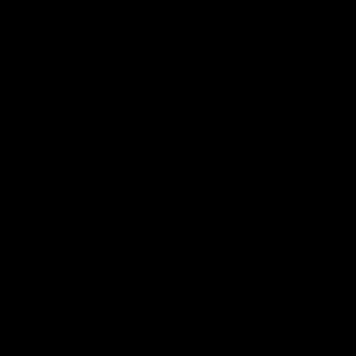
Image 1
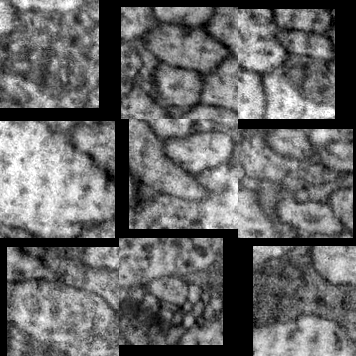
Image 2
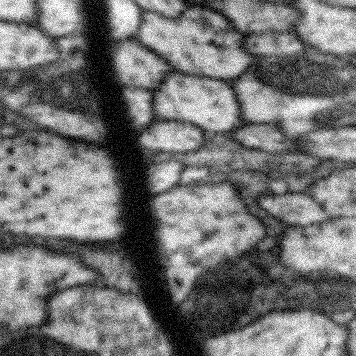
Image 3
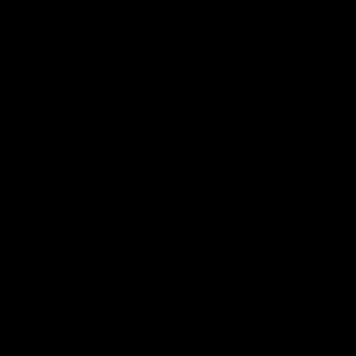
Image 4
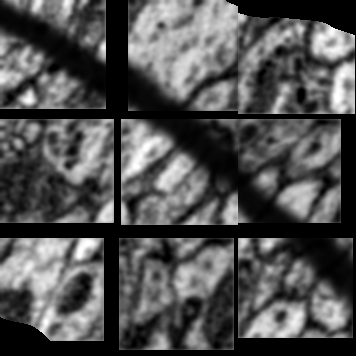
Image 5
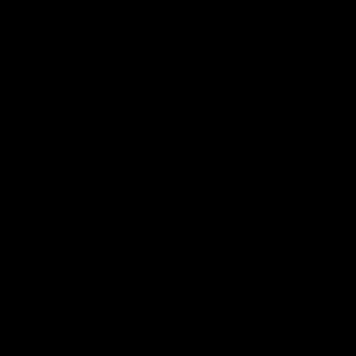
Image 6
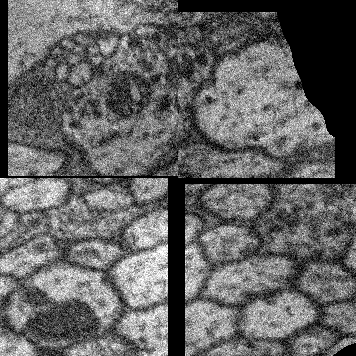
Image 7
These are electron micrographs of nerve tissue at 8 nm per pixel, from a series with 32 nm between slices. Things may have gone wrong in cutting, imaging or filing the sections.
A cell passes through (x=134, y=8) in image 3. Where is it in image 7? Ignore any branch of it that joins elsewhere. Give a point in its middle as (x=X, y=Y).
(x=276, y=316)

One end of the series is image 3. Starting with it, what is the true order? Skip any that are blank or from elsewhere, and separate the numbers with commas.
3, 2, 5, 7

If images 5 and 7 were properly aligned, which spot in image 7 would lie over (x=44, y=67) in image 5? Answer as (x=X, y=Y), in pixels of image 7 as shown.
(x=131, y=34)

